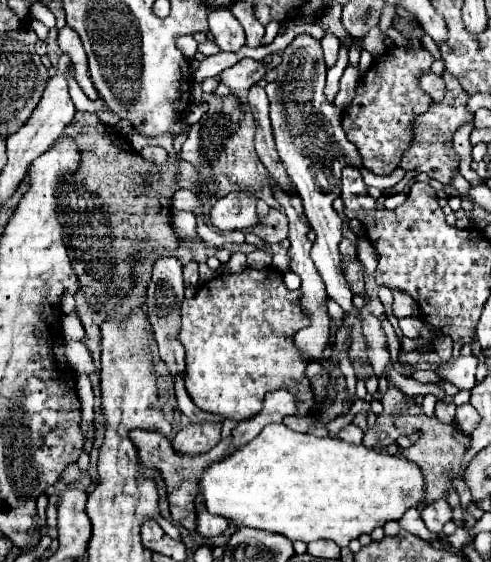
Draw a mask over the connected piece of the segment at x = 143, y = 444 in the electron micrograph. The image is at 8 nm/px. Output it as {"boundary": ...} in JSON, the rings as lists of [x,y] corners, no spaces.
{"boundary":[[[134,429],[134,445],[138,445],[138,457],[142,457],[142,465],[144,467],[152,467],[158,469],[162,473],[162,479],[166,483],[166,493],[168,493],[168,503],[170,503],[170,515],[172,519],[182,525],[184,529],[196,529],[196,493],[198,493],[198,473],[202,473],[202,469],[206,469],[206,465],[220,461],[224,457],[224,453],[230,447],[230,437],[222,439],[214,449],[210,449],[204,455],[198,457],[188,457],[188,455],[178,455],[170,441],[166,437],[162,437],[162,433],[150,433],[144,429]]]}

